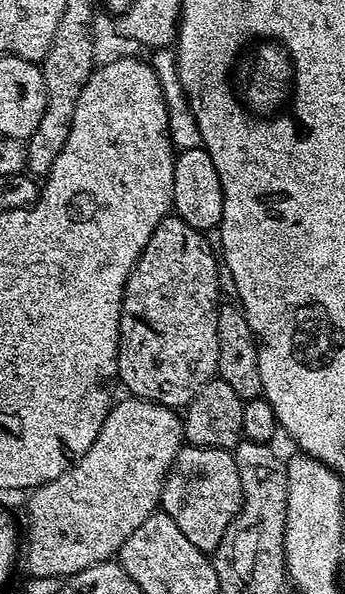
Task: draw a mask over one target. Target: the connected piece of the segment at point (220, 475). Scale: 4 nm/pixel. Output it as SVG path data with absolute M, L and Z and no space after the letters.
M185 444L168 470L159 509L178 524L179 531L195 548L215 552L222 536L226 536L226 528L230 528L236 518L243 499L235 453Z

